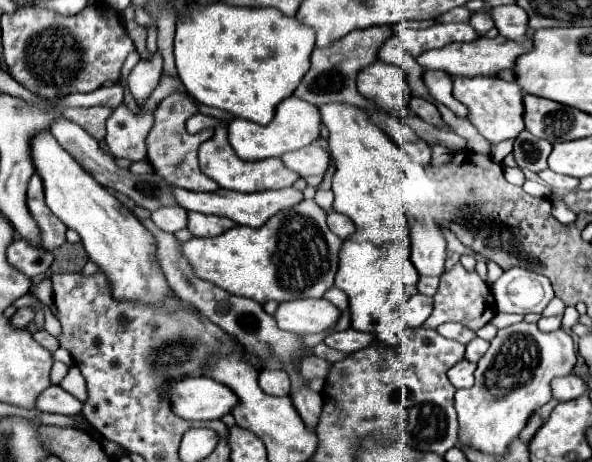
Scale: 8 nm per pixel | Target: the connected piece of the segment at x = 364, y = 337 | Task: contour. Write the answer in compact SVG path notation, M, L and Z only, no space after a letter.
M346 329L346 331L338 331L338 333L330 333L324 343L336 351L342 351L346 355L352 355L368 345L374 343L374 335L372 333L362 333L356 329Z

